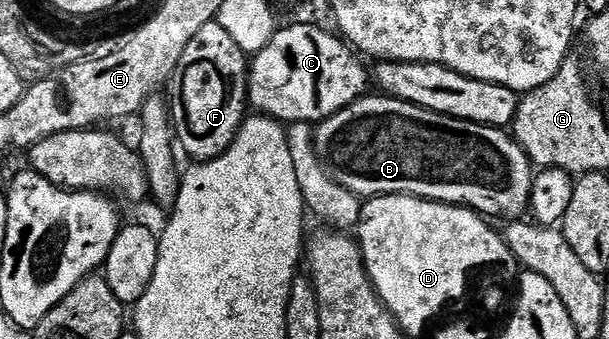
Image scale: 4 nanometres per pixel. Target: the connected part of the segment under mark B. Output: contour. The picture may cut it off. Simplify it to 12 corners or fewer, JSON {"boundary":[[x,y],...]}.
{"boundary":[[365,93],[314,131],[361,197],[516,221],[534,164],[507,130]]}

